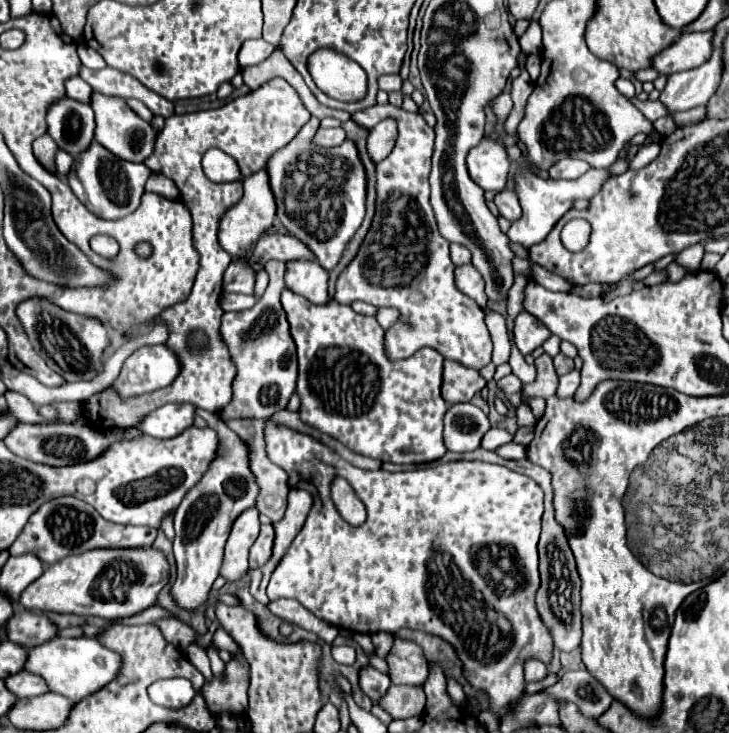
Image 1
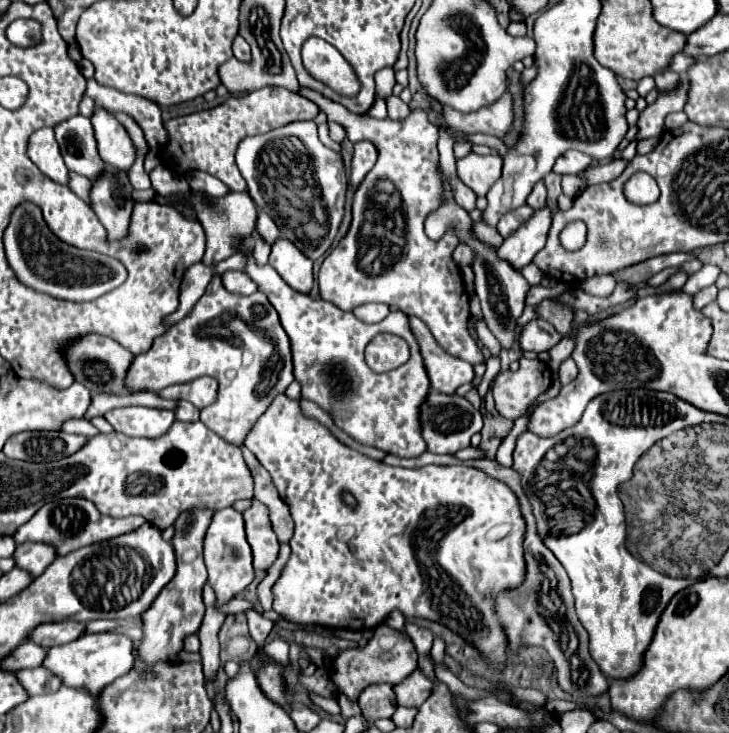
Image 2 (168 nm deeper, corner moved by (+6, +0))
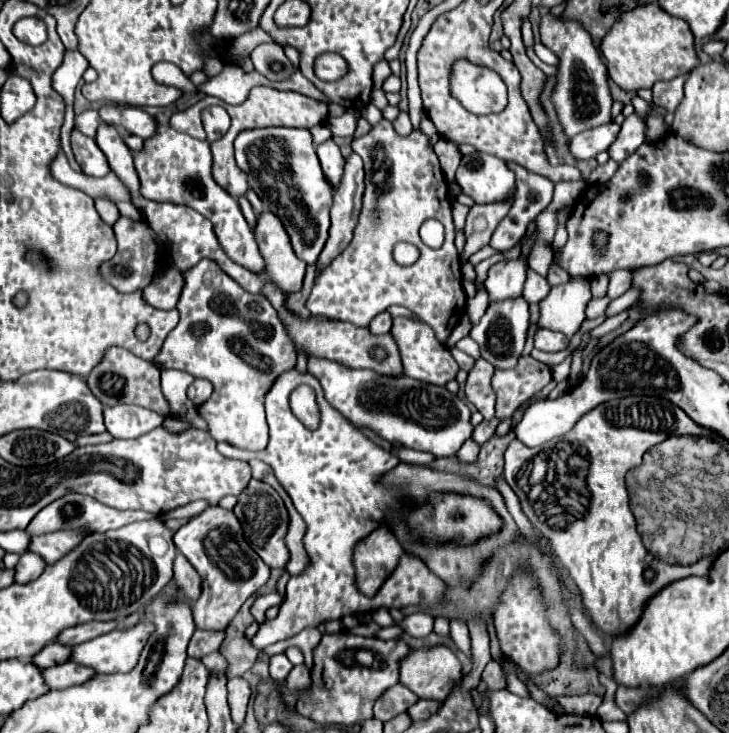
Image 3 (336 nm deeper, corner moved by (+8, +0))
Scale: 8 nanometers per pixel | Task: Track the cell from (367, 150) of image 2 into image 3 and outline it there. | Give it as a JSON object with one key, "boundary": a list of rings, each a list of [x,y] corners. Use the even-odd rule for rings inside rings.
{"boundary":[[[351,153],[345,165],[345,173],[333,197],[331,207],[331,229],[329,239],[319,255],[317,269],[325,267],[333,257],[337,257],[351,241],[353,229],[357,225],[357,215],[361,211],[361,197],[363,197],[363,163],[357,153]]]}

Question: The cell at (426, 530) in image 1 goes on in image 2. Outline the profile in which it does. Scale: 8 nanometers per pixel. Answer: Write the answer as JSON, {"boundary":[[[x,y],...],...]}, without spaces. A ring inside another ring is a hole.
{"boundary":[[[285,393],[277,395],[269,409],[261,415],[259,423],[255,425],[255,431],[247,435],[245,447],[255,453],[259,463],[271,473],[273,483],[281,495],[281,499],[289,505],[293,521],[295,521],[295,535],[291,539],[291,559],[287,563],[287,569],[283,569],[283,575],[279,577],[279,583],[275,583],[275,601],[273,609],[287,621],[295,623],[311,623],[311,625],[321,625],[321,627],[343,627],[343,629],[375,629],[381,625],[393,609],[399,609],[405,617],[421,617],[421,619],[431,619],[439,621],[445,627],[453,629],[457,635],[473,643],[485,659],[493,667],[503,667],[505,665],[505,647],[507,647],[507,635],[501,627],[501,623],[495,619],[495,609],[493,609],[493,597],[497,591],[503,589],[513,589],[523,581],[523,569],[525,569],[525,559],[523,559],[523,531],[525,523],[519,511],[519,503],[513,495],[513,491],[505,485],[499,483],[479,469],[465,467],[465,465],[451,465],[451,467],[439,467],[439,465],[427,465],[421,469],[403,469],[403,467],[391,467],[383,461],[375,461],[347,445],[343,445],[325,425],[321,425],[317,419],[305,417],[299,405],[299,399],[291,399]],[[343,493],[351,493],[357,501],[355,507],[347,505],[343,501]]]}

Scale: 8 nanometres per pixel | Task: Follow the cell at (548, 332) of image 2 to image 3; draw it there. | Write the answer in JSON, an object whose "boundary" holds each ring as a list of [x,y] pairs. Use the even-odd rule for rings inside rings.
{"boundary":[[[537,329],[533,339],[533,347],[539,351],[561,351],[567,345],[569,345],[569,339],[565,335],[549,331],[549,329]]]}

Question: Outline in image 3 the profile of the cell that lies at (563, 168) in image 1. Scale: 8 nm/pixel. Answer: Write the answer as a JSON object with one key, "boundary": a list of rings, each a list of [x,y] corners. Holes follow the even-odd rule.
{"boundary":[[[609,123],[597,129],[589,129],[579,133],[577,137],[573,137],[569,141],[569,151],[575,159],[579,161],[587,161],[597,157],[601,151],[607,151],[611,147],[611,143],[615,141],[615,135],[621,127],[617,123]]]}

